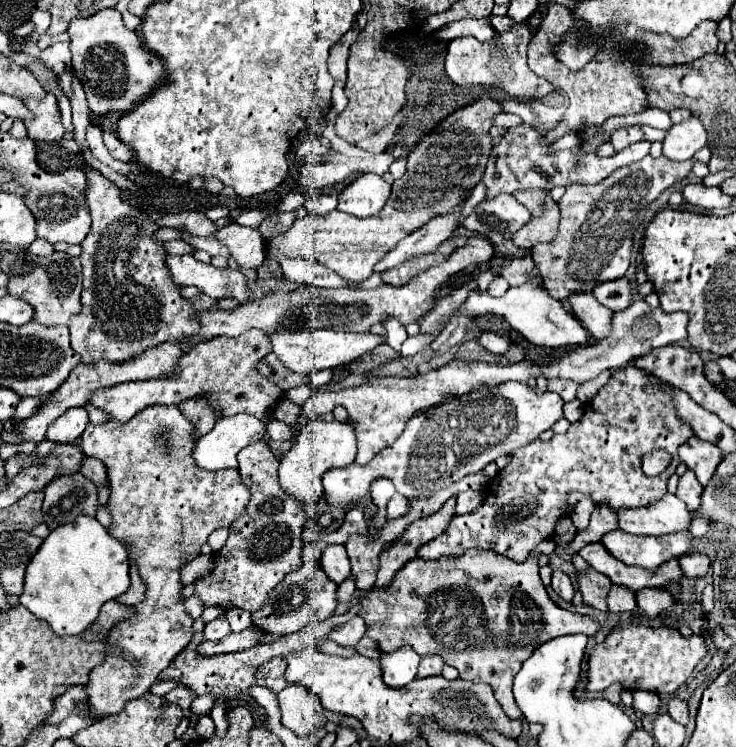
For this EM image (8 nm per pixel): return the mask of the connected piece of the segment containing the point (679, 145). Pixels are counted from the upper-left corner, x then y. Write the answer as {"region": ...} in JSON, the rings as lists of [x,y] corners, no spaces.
{"region":[[[698,116],[674,124],[664,138],[664,154],[670,160],[690,160],[702,146],[706,146],[706,130]]]}

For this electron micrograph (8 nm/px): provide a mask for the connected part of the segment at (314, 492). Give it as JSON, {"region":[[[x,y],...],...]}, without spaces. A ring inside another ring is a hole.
{"region":[[[310,420],[296,436],[294,446],[280,458],[280,486],[284,488],[284,492],[306,504],[318,502],[322,496],[322,474],[328,468],[352,464],[356,460],[356,452],[356,434],[348,422]]]}

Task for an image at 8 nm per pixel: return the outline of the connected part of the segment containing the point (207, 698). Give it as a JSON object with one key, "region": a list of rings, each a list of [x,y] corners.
{"region":[[[202,694],[202,696],[196,696],[196,698],[192,700],[192,708],[190,708],[190,710],[194,710],[194,714],[198,714],[198,716],[208,714],[208,712],[212,710],[212,702],[214,702],[214,700],[216,700],[214,694]]]}

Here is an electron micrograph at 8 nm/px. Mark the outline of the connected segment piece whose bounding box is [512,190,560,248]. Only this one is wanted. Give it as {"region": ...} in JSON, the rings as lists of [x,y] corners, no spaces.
{"region":[[[546,190],[546,204],[544,204],[542,216],[530,218],[530,222],[524,224],[512,236],[512,242],[518,248],[532,248],[536,242],[550,242],[558,234],[558,224],[560,224],[558,202],[554,202],[550,190]]]}

